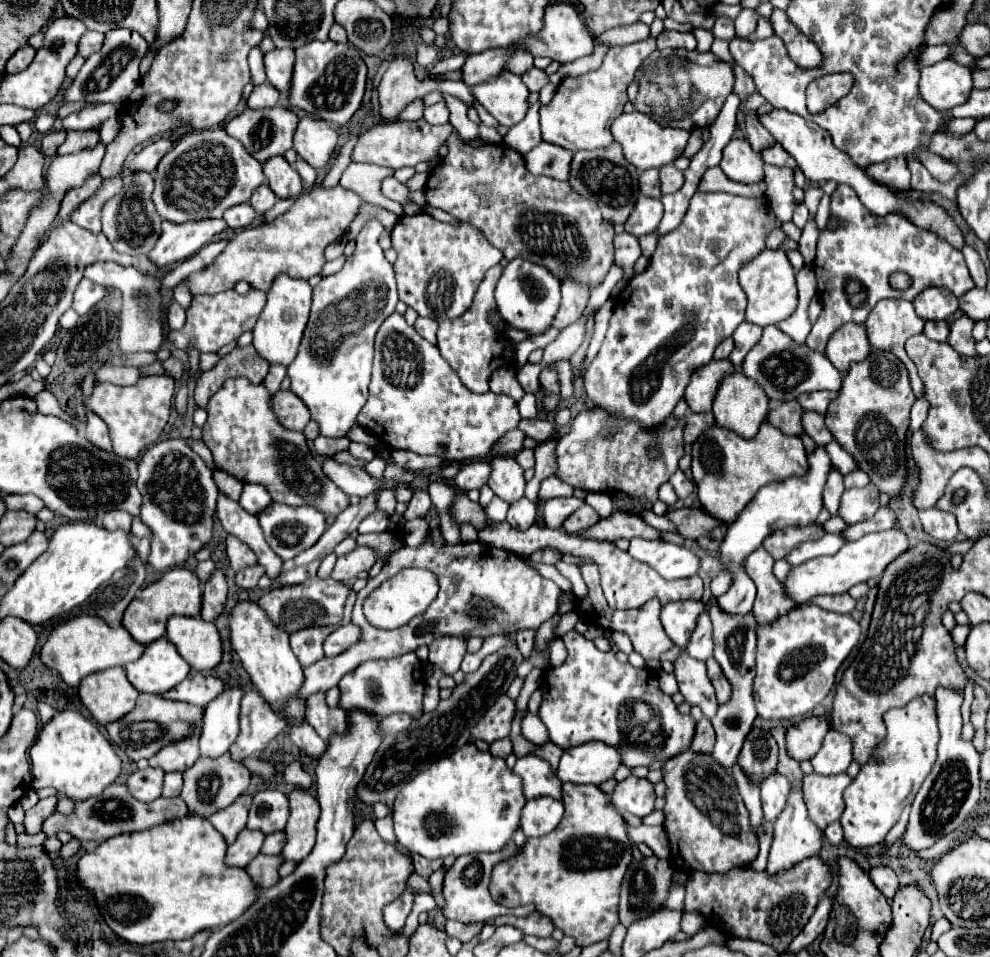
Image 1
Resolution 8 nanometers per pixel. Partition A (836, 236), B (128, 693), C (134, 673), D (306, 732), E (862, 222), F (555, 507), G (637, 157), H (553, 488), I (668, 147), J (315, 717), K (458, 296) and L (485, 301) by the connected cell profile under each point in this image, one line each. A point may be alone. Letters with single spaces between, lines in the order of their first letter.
A E
B
C
D
F
G I
H
J
K
L

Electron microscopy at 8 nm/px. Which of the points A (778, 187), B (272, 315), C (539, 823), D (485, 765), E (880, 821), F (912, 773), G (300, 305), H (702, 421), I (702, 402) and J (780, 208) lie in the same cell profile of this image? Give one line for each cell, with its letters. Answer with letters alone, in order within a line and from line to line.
A J
B G
C
D
E F
H
I

